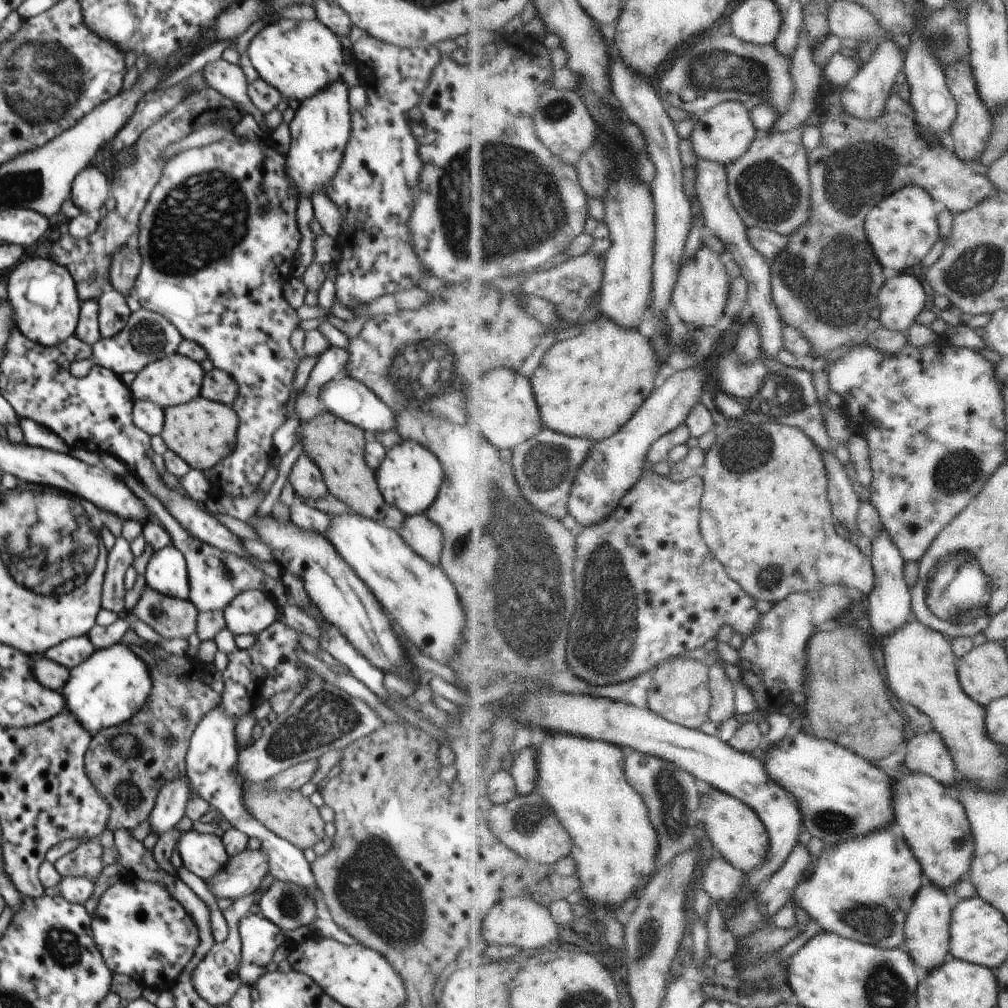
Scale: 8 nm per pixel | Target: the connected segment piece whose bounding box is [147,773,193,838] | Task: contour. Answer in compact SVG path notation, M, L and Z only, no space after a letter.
M185 773L180 778L170 780L160 789L154 810L147 818L156 838L172 830L180 822L182 816L185 815L186 805L192 792L190 780Z

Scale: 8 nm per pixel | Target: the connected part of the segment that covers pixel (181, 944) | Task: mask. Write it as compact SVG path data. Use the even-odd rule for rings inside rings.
M131 872L123 873L121 880L113 884L102 894L91 922L94 942L98 946L106 966L114 974L126 974L142 987L154 988L159 992L171 991L178 982L178 976L184 972L186 964L194 958L194 952L200 944L198 928L194 920L186 914L186 908L158 882L140 880Z

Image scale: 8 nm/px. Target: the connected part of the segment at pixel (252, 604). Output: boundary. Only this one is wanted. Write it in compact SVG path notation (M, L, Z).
M261 590L238 594L223 610L225 628L237 635L260 634L272 627L279 615L278 605L271 596Z

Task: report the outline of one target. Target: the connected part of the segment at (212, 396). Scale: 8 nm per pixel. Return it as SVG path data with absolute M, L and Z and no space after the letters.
M216 368L206 372L206 376L202 378L201 396L208 398L214 402L232 406L232 402L238 396L239 387L232 380L232 376L224 370Z

